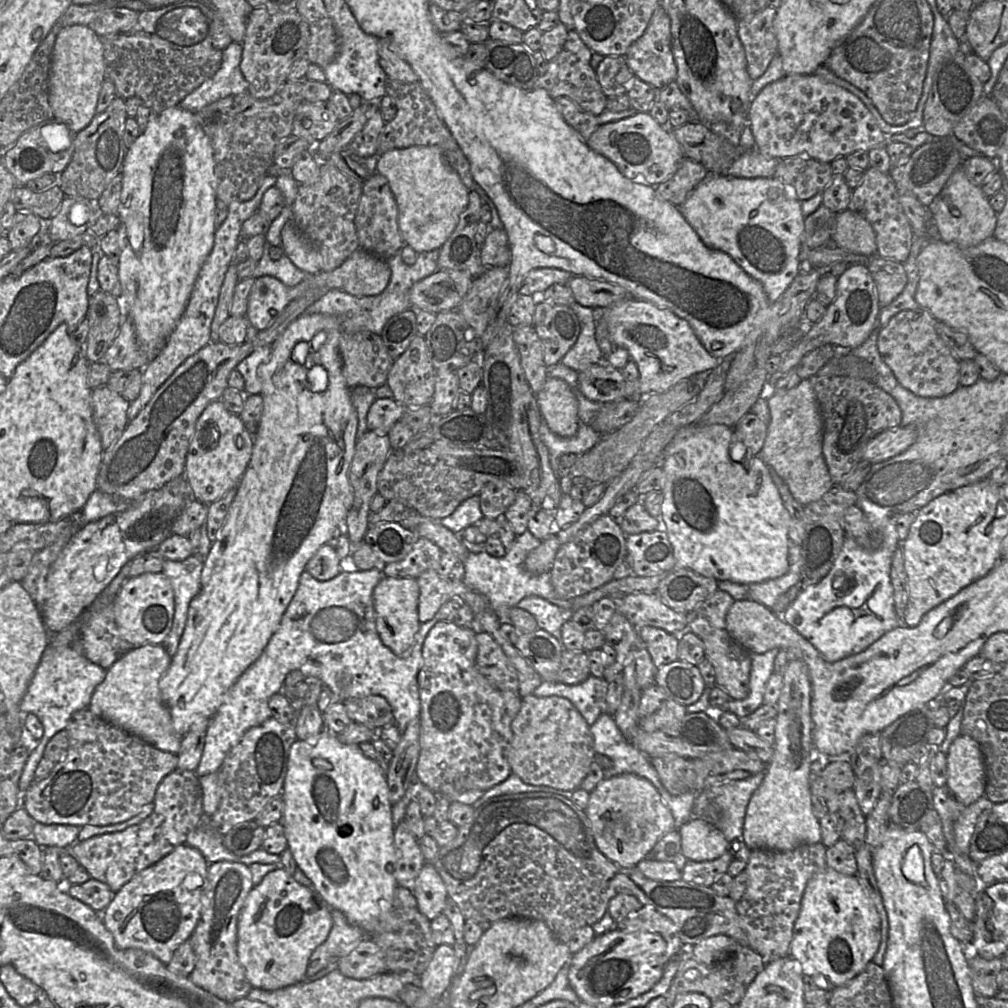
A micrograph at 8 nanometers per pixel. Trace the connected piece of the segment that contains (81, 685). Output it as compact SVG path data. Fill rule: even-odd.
M80 631L79 639L70 646L50 647L49 642L20 703L22 713L36 715L44 728L43 737L37 741L24 765L19 780L21 794L33 782L35 770L43 757L49 740L56 733L66 728L73 713L88 708L96 687L104 681L106 674L107 670L91 662L84 655Z

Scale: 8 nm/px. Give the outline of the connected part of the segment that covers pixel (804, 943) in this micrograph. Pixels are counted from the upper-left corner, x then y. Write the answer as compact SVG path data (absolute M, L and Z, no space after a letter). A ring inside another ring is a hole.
M827 866L808 881L789 953L800 962L803 976L823 975L833 988L842 986L872 961L880 941L880 917L857 876L844 875Z

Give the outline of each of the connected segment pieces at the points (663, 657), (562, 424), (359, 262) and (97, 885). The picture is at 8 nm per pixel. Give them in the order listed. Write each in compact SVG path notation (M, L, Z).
M652 626L641 627L638 632L657 668L678 660L680 635Z
M548 377L537 394L540 413L549 428L562 437L574 436L579 427L578 401L563 379Z
M361 248L354 251L336 269L318 274L308 275L296 287L289 289L289 300L300 296L305 290L317 288L339 289L354 296L376 296L387 287L391 277L391 269L386 260L365 252Z
M91 877L82 884L69 884L66 886L67 892L72 897L90 906L98 912L103 920L105 908L111 902L114 895L114 892L107 884Z

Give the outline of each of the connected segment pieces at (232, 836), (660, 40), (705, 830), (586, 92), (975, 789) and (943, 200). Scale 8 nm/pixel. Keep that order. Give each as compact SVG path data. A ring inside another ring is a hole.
M255 820L243 822L232 828L224 837L225 847L238 857L246 856L261 848L265 828Z
M660 5L643 35L630 45L624 57L633 74L657 90L676 81L677 65L672 50L671 20Z
M690 818L679 829L681 852L688 859L703 862L716 859L729 850L723 833L711 823Z
M576 30L568 31L566 42L561 52L547 64L544 75L539 76L534 88L543 88L553 98L568 97L582 110L599 116L606 110L608 97L598 81L596 71L591 67L593 51L583 42Z
M960 734L951 743L946 757L946 787L959 802L970 805L985 795L986 769L977 741Z
M962 164L949 177L929 205L929 209L936 236L946 243L955 243L961 248L969 248L994 236L997 213L991 207L989 198L984 195L981 186L974 185L968 179Z

